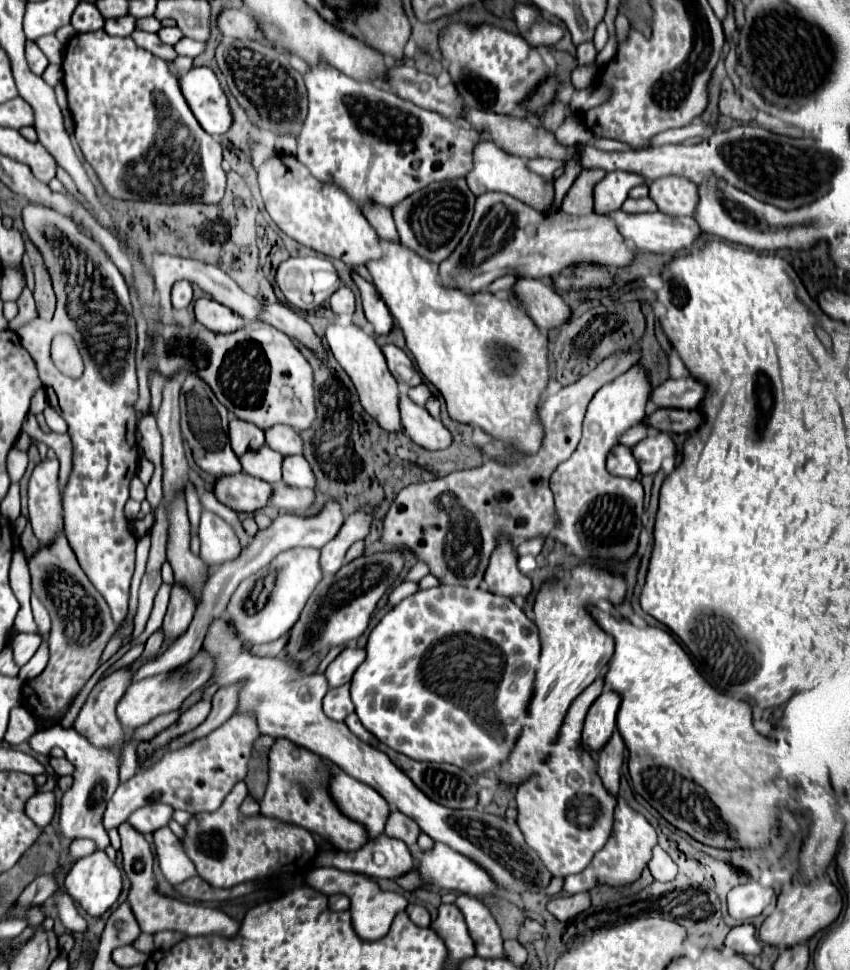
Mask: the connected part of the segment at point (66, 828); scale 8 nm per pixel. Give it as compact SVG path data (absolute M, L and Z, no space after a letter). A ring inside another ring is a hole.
M61 726L37 730L29 738L29 746L37 754L49 754L53 746L59 746L59 748L63 748L65 758L75 768L73 786L71 786L71 790L67 790L63 794L63 800L61 800L61 822L59 822L61 836L71 838L71 840L91 838L96 842L99 850L105 850L105 846L110 845L110 839L103 824L101 824L101 820L103 820L105 804L109 802L109 798L113 796L113 792L119 784L121 748L117 748L113 752L105 752L105 748L93 748L93 744L89 744L85 740L85 736L81 736L79 732L73 732L73 728L65 730Z

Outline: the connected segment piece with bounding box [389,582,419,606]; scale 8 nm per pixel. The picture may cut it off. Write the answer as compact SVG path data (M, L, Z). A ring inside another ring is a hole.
M403 582L403 584L399 584L399 586L391 592L389 602L395 606L395 604L399 604L403 598L407 598L407 596L415 594L417 590L419 590L419 584L417 584L417 582Z

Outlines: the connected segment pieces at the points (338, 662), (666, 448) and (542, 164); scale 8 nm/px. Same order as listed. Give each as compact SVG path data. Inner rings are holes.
M347 646L325 670L325 678L329 682L331 688L337 688L341 684L347 684L355 670L359 668L359 664L365 660L365 648L357 648L357 646Z
M653 430L653 436L647 436L641 440L641 444L635 444L631 452L641 474L655 474L661 468L661 462L675 454L675 444L669 434Z
M529 160L527 162L527 168L529 170L533 170L533 172L537 172L539 176L543 176L543 178L547 178L547 180L553 180L553 172L557 170L557 168L561 168L563 164L559 162L559 160Z

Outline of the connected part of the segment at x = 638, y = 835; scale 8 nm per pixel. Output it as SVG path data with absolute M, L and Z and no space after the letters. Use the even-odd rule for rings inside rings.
M619 798L619 806L615 810L615 828L609 842L595 854L595 858L583 872L567 876L563 890L567 890L569 894L577 894L577 892L589 892L597 884L607 884L607 886L631 884L639 880L643 868L649 864L649 856L655 844L657 844L655 828L639 812L631 810L623 798Z

